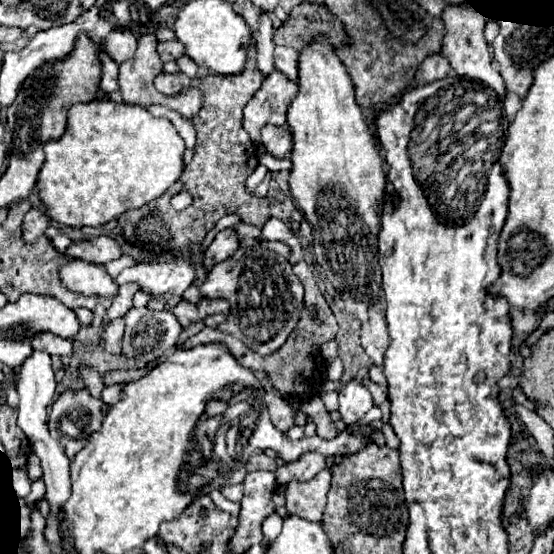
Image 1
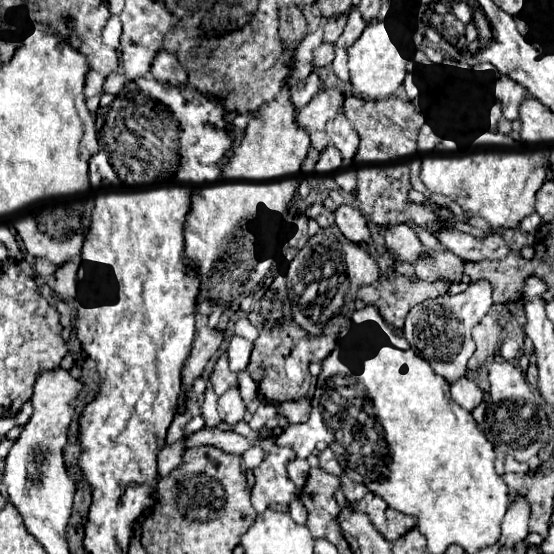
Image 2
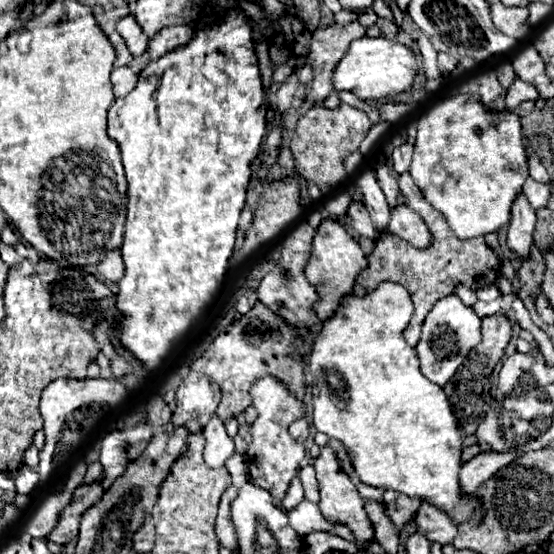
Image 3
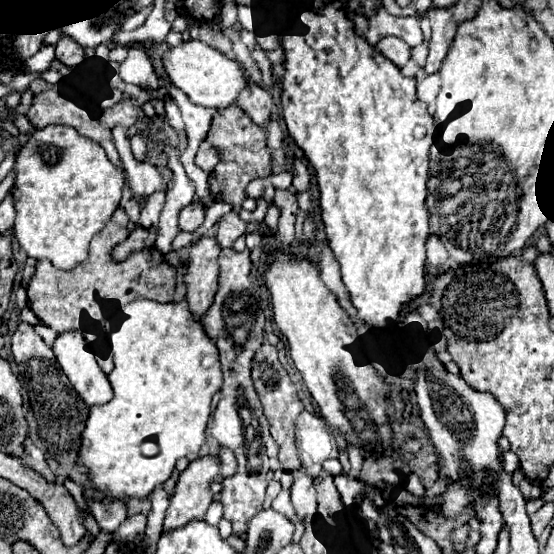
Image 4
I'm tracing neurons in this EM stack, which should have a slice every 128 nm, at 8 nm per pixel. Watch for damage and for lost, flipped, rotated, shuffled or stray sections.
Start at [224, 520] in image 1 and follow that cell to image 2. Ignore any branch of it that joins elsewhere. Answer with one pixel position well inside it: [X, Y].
[391, 524]

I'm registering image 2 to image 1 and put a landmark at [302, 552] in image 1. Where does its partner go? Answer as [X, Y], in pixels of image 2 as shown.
[273, 545]

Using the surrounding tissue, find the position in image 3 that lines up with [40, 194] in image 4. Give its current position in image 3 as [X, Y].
[483, 168]

